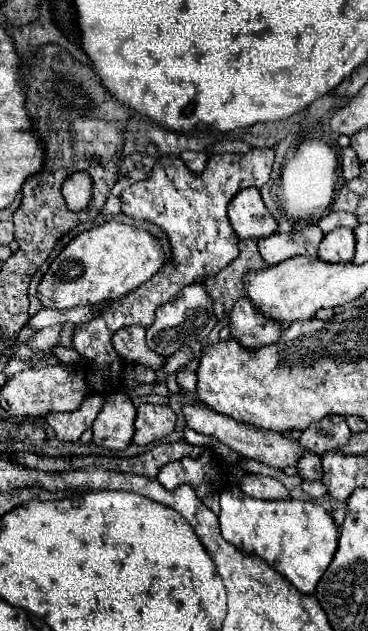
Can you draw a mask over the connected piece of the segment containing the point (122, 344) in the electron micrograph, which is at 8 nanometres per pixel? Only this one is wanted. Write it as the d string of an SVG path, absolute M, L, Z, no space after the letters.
M142 325L118 329L112 335L112 347L124 363L142 363L142 365L158 371L164 365L164 357L158 357L154 351L150 351L146 347L144 331L146 329Z

